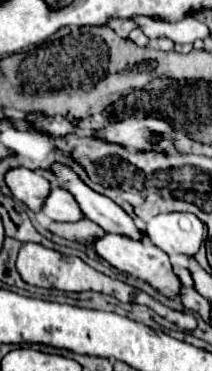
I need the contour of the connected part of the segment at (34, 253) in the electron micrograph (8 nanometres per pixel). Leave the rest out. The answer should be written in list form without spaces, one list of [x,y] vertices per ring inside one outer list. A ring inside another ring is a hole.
[[[24,243],[20,253],[18,253],[18,261],[16,261],[16,269],[20,273],[20,277],[30,283],[30,285],[36,285],[36,287],[46,287],[46,289],[60,289],[60,291],[98,291],[98,293],[106,293],[106,295],[112,295],[116,297],[118,301],[122,303],[140,303],[140,305],[148,305],[152,307],[160,317],[168,319],[170,323],[178,325],[180,329],[186,329],[186,331],[192,331],[196,327],[196,319],[188,313],[182,313],[182,311],[174,311],[162,303],[158,303],[156,299],[152,299],[148,293],[140,291],[140,289],[134,289],[118,279],[110,279],[108,275],[100,273],[86,265],[82,259],[78,257],[66,257],[58,251],[52,251],[44,245],[38,245],[38,243]]]

